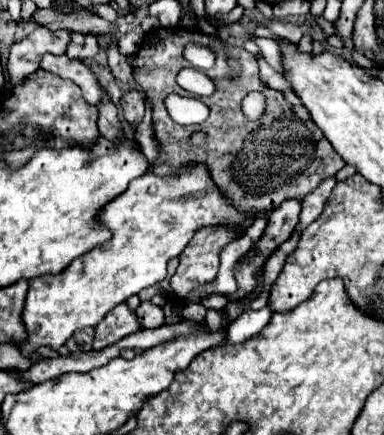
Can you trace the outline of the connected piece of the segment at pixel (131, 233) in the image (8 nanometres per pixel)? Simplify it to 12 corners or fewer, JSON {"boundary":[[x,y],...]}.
{"boundary":[[193,164],[99,214],[113,238],[31,280],[21,350],[59,350],[167,276],[197,230],[247,230]]}

